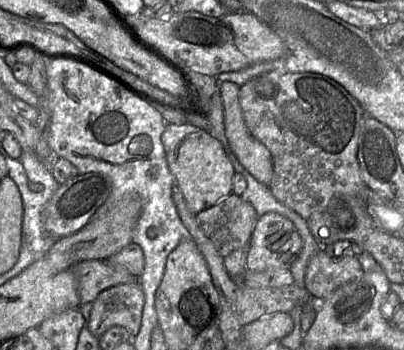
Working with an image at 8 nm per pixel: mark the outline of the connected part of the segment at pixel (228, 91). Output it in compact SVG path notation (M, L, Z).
M224 81L219 83L219 90L223 102L225 136L232 153L257 181L268 185L273 175L272 156L266 146L255 139L246 127L239 102L240 86L230 81Z

